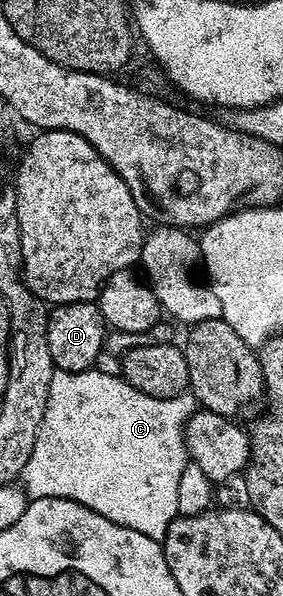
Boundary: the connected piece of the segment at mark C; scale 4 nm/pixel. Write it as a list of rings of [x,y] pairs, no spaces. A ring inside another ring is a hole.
[[[57,370],[51,379],[49,402],[45,406],[45,418],[37,430],[37,442],[33,442],[33,454],[29,454],[29,462],[25,462],[21,487],[31,500],[54,496],[76,500],[115,524],[161,542],[179,515],[177,485],[181,482],[181,470],[185,470],[189,463],[183,428],[196,408],[197,401],[190,394],[168,400],[153,398],[129,386],[122,375],[110,377],[94,370]]]

